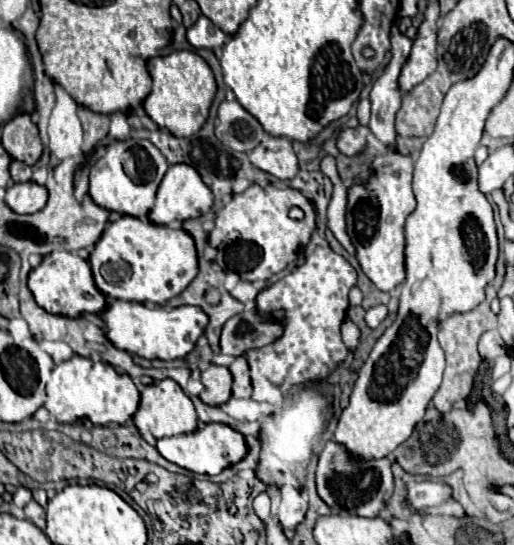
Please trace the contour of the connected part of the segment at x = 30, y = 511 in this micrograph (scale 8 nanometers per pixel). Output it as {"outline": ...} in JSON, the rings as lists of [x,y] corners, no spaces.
{"outline":[[[34,499],[24,507],[24,515],[26,515],[28,521],[32,521],[34,525],[38,525],[40,529],[46,527],[46,511]]]}

